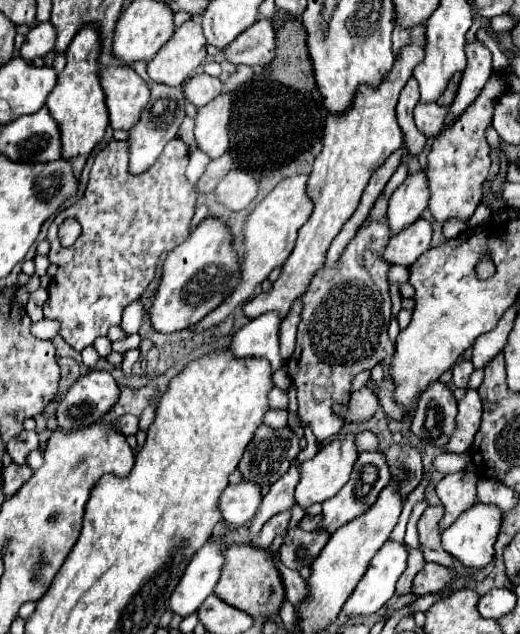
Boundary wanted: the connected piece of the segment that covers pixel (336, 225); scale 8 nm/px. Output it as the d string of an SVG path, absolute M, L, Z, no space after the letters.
M414 25L410 29L410 45L400 49L400 55L396 57L384 81L380 85L360 85L352 99L352 105L346 111L328 115L324 127L324 139L322 139L324 149L316 157L314 169L308 179L308 193L314 199L314 211L310 219L304 223L304 227L300 229L296 247L288 257L288 261L282 265L282 273L274 281L272 291L260 293L244 305L244 313L248 317L258 317L268 311L278 311L280 317L286 317L286 313L292 307L292 301L308 289L312 275L322 267L332 239L340 233L342 225L356 211L364 187L368 185L372 173L378 167L382 167L388 155L402 145L402 131L398 127L394 109L402 85L410 79L412 69L424 57L424 47L426 47L424 35L426 35L426 27Z

